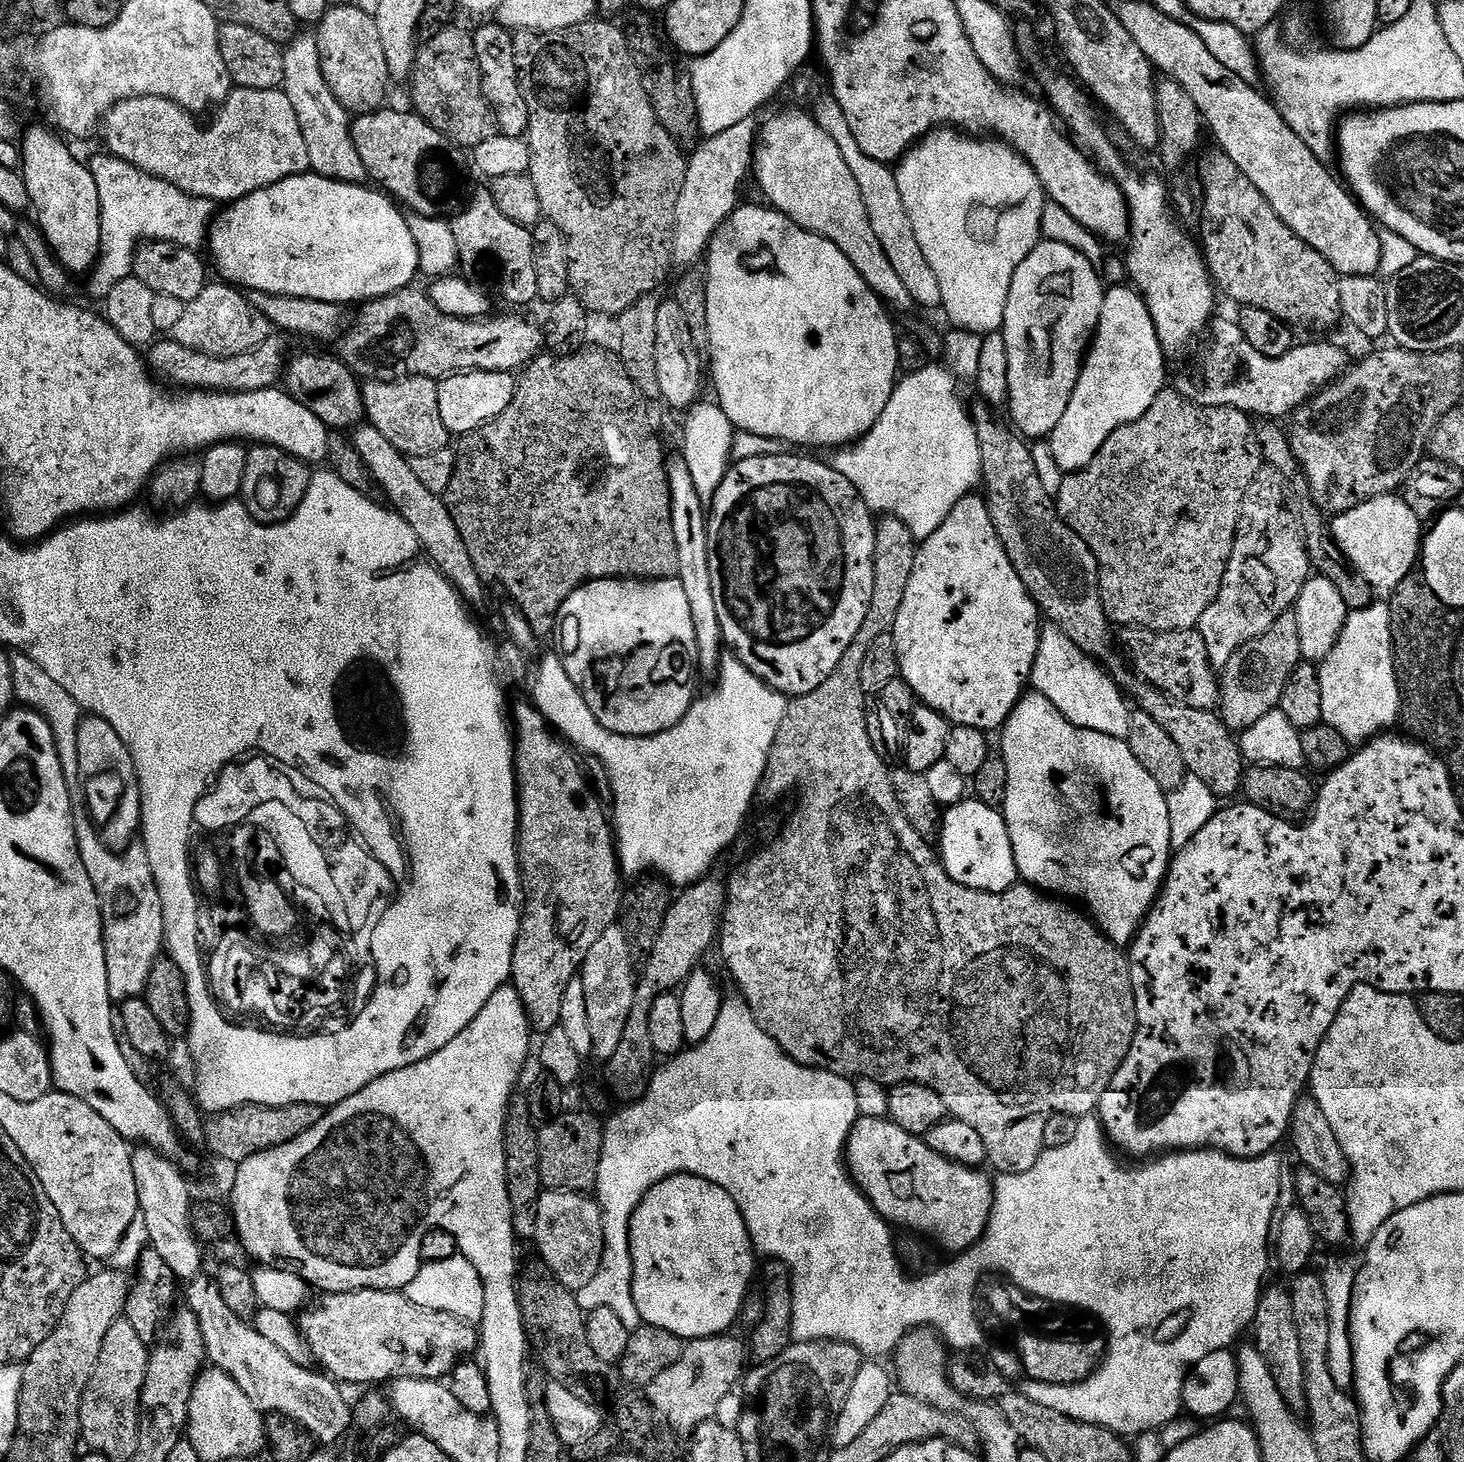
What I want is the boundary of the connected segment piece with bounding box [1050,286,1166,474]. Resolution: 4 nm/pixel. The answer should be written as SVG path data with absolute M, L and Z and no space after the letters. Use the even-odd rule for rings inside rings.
M1109 287L1105 291L1096 335L1084 357L1070 406L1066 406L1066 414L1062 414L1050 437L1054 462L1066 474L1081 472L1114 430L1142 418L1154 406L1154 398L1166 388L1166 353L1158 342L1154 318L1150 318L1143 296L1135 287L1127 287Z

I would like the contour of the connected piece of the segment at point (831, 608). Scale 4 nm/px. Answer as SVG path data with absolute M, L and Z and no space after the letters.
M767 456L766 458L746 458L735 461L728 473L722 478L722 486L714 494L708 514L708 537L710 538L710 582L714 582L714 606L718 606L718 622L722 626L724 644L742 661L762 682L766 682L776 692L783 692L785 697L795 698L818 690L830 674L842 662L842 654L854 642L866 622L866 610L870 610L870 598L874 595L874 538L877 521L866 502L832 468L831 463L811 460L808 456Z

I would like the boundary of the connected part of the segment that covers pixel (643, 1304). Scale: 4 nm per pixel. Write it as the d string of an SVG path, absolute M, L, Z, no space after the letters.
M684 1172L681 1176L667 1176L658 1186L654 1186L638 1202L638 1210L630 1218L630 1250L632 1251L632 1293L634 1294L634 1306L638 1306L638 1314L644 1324L658 1326L662 1330L670 1330L670 1334L679 1336L681 1340L701 1340L707 1336L723 1336L729 1331L728 1328L734 1325L740 1319L740 1307L754 1284L754 1277L758 1272L758 1253L752 1243L746 1222L742 1218L742 1210L738 1210L738 1202L730 1198L722 1186L710 1182L706 1178L691 1176L690 1173Z

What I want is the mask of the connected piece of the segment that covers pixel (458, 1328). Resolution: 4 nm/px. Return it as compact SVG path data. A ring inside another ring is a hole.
M363 1288L357 1292L334 1292L331 1294L324 1294L319 1298L321 1299L320 1304L314 1305L312 1309L309 1307L307 1311L300 1316L302 1317L305 1315L301 1320L298 1320L298 1331L310 1356L313 1356L313 1358L321 1364L319 1367L323 1369L331 1379L344 1386L347 1386L347 1384L370 1384L366 1386L380 1386L376 1384L381 1384L381 1386L384 1386L393 1380L401 1380L402 1378L443 1381L445 1377L451 1373L452 1369L460 1363L462 1358L471 1357L478 1348L478 1332L471 1323L459 1320L457 1316L451 1316L445 1312L435 1312L434 1310L426 1310L422 1306L414 1306L408 1301L407 1295L400 1290L395 1292L383 1292L382 1290Z

